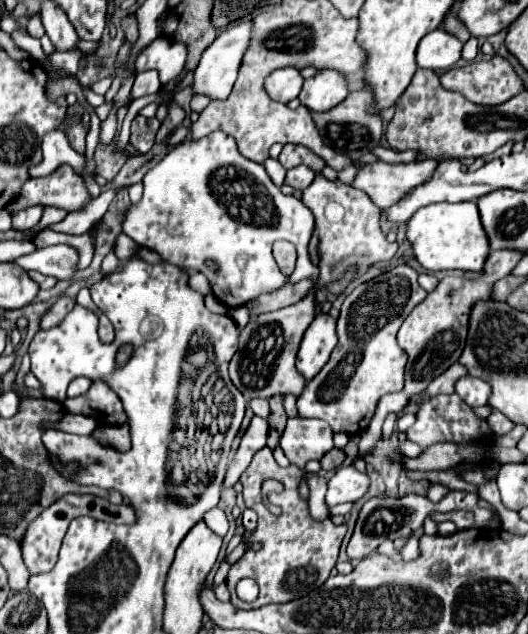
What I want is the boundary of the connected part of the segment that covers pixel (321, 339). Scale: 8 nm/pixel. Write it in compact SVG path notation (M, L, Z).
M319 313L305 331L301 349L297 353L297 369L303 373L307 381L313 379L319 373L319 369L329 361L329 355L335 349L335 345L335 319L329 313Z

